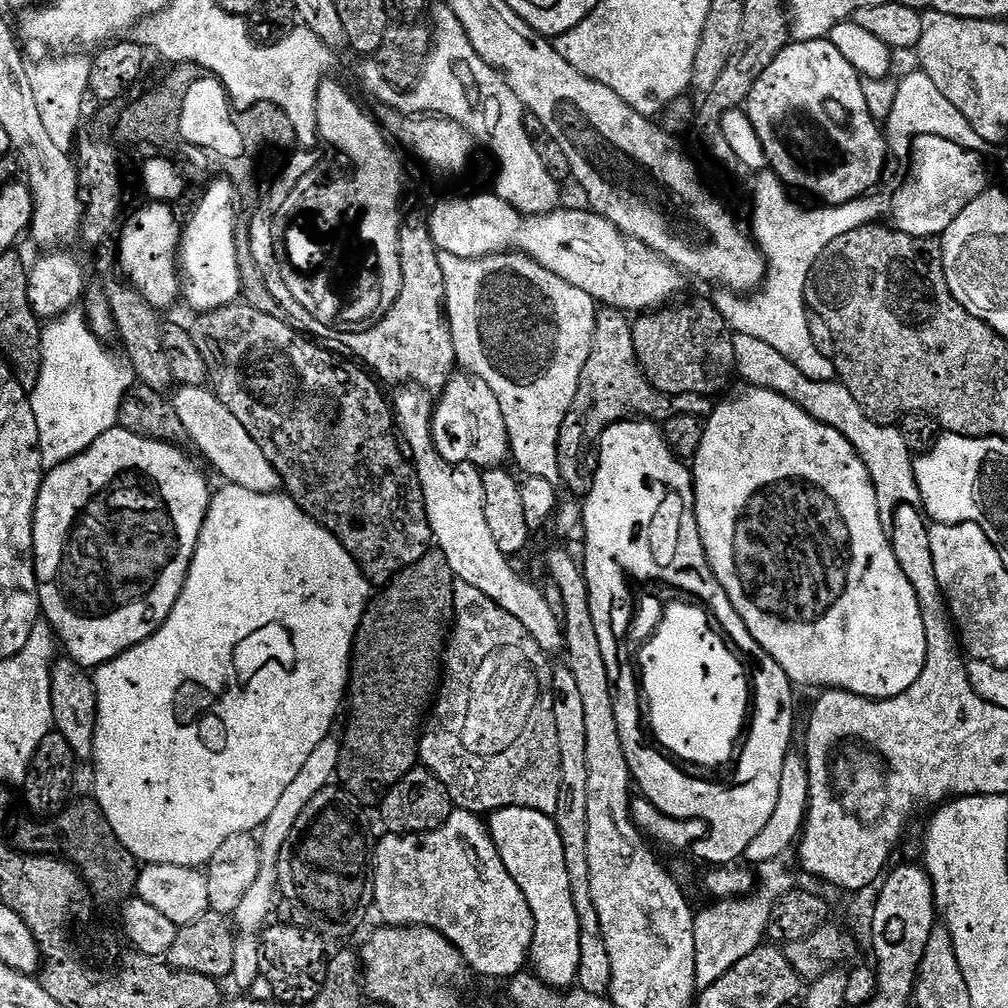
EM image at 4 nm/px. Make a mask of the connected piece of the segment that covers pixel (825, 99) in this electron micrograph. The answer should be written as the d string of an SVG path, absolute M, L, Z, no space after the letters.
M831 39L802 40L785 44L784 49L756 76L754 86L746 101L746 111L750 122L753 123L754 130L757 131L758 138L761 139L762 146L765 148L768 168L771 171L776 171L773 173L789 189L801 188L802 191L817 196L820 199L817 201L821 205L835 206L856 202L859 196L867 194L868 188L874 187L879 182L880 171L884 168L884 151L887 150L889 141L882 135L881 125L876 122L875 118L871 116L870 110L867 109L866 97L863 94L863 79L860 73L854 70L854 66L850 66L850 62L846 62L846 58L842 58L842 54L832 45Z

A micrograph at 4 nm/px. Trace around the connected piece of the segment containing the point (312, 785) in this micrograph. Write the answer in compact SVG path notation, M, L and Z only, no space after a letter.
M310 759L306 762L306 766L302 766L300 776L294 778L294 782L290 782L290 786L286 789L286 794L282 794L282 799L279 800L278 806L274 806L274 811L270 813L270 818L266 818L264 827L259 829L260 869L258 870L258 878L254 878L254 886L250 886L250 890L246 890L242 902L238 902L234 913L235 927L241 933L243 933L242 931L257 931L256 933L259 933L269 923L268 915L272 912L272 903L275 902L276 896L278 897L280 855L290 838L290 830L294 830L294 822L298 822L298 814L302 814L306 802L310 802L310 798L322 791L326 786L324 768L316 763L315 759Z

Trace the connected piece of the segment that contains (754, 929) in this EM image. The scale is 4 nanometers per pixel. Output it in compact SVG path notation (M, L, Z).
M789 850L778 854L777 858L772 858L768 862L757 865L756 878L758 885L750 895L712 902L712 905L702 911L699 909L694 914L695 982L697 989L703 990L710 987L718 978L722 978L726 971L732 969L734 965L746 958L746 955L763 945L765 941L763 938L770 930L766 920L769 920L771 909L774 908L773 903L796 888L794 870L796 871L797 864L798 862L793 851Z

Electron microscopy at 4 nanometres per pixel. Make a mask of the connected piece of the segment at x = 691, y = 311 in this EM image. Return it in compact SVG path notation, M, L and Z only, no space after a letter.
M711 299L680 303L649 310L632 320L634 350L640 368L646 379L667 396L702 394L715 397L715 392L722 391L732 376L734 380L733 333Z

